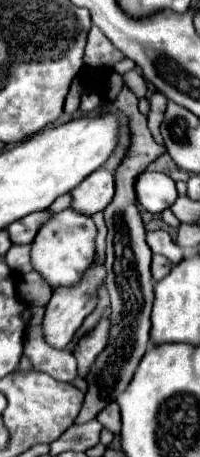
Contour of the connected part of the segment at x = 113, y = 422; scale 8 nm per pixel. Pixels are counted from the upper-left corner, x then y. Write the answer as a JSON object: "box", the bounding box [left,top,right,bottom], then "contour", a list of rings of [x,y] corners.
{"box":[97,402,121,434],"contour":[[[111,402],[111,404],[97,416],[97,420],[103,424],[103,428],[111,430],[113,434],[119,434],[119,430],[121,430],[121,418],[119,418],[119,406],[117,406],[117,402]]]}

